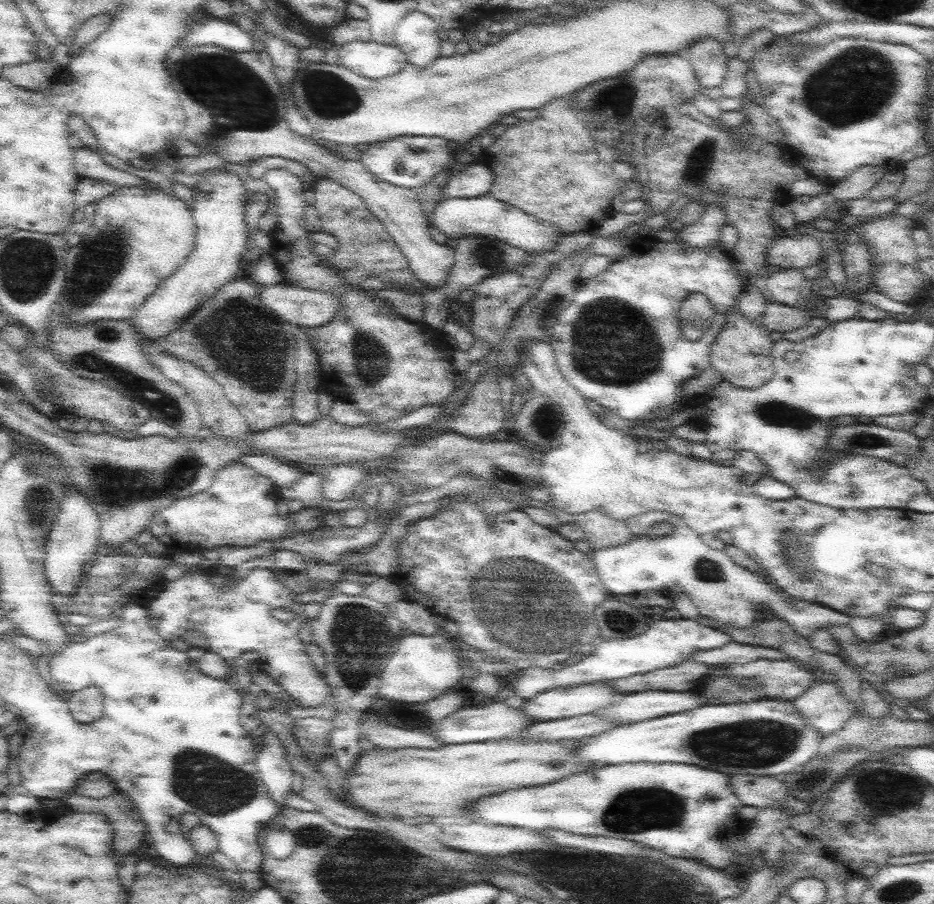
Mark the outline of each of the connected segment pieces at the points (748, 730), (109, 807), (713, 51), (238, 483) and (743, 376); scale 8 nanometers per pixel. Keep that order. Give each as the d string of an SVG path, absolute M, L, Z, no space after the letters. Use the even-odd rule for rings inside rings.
M760 699L750 701L747 703L734 704L706 704L694 708L694 710L685 710L678 712L678 714L667 714L666 716L659 716L652 720L644 720L642 722L635 722L634 724L624 724L616 727L610 731L590 737L578 750L575 750L575 755L578 755L585 761L592 761L596 768L608 765L624 764L624 762L678 762L678 764L693 764L696 766L703 766L708 770L721 770L724 774L754 774L758 776L784 776L791 773L794 769L800 768L806 764L814 755L817 754L824 737L820 736L820 732L814 726L806 726L805 718L801 717L799 710L791 700L781 701L774 699Z
M119 788L99 799L74 794L67 797L66 805L78 813L98 812L110 819L113 826L113 850L118 862L128 854L138 853L138 846L146 830L145 822L133 799Z
M714 38L694 42L685 54L692 61L699 83L705 89L720 87L727 73L729 58L725 46Z
M241 460L228 464L226 468L218 470L216 482L207 490L200 492L194 496L186 497L176 502L171 506L160 510L152 520L148 531L154 538L157 538L165 544L166 548L170 548L171 553L180 552L199 552L210 549L217 549L225 544L233 544L234 546L252 546L263 540L280 540L279 538L290 538L301 533L292 520L287 516L279 516L277 512L278 499L281 498L281 491L274 485L272 479L259 474L252 467L244 464Z
M737 306L727 312L725 325L711 348L711 364L721 372L724 383L740 389L756 388L764 386L773 377L772 348L776 342L768 334L769 330L762 323L748 320Z

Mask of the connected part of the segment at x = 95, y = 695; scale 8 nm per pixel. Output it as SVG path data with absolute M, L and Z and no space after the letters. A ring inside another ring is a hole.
M99 686L73 690L66 701L73 717L82 724L94 722L103 715L103 692Z

